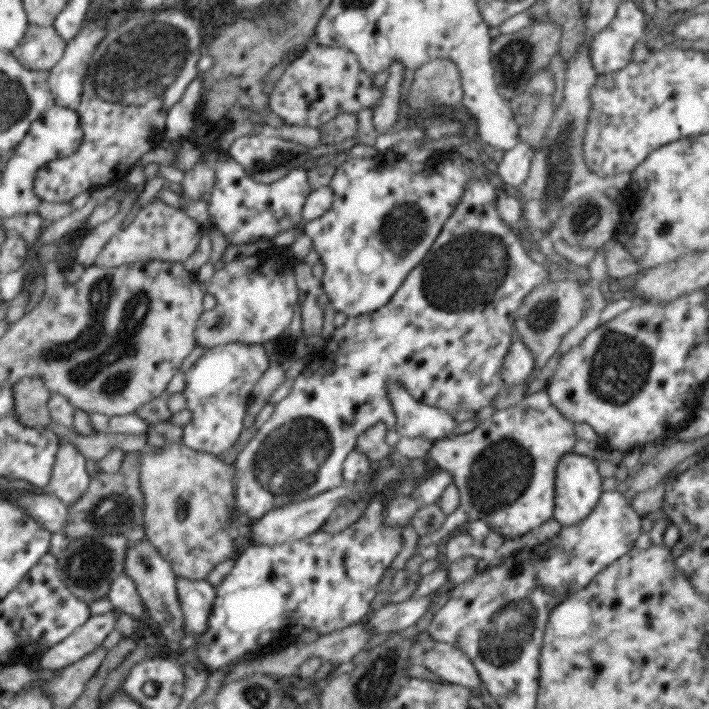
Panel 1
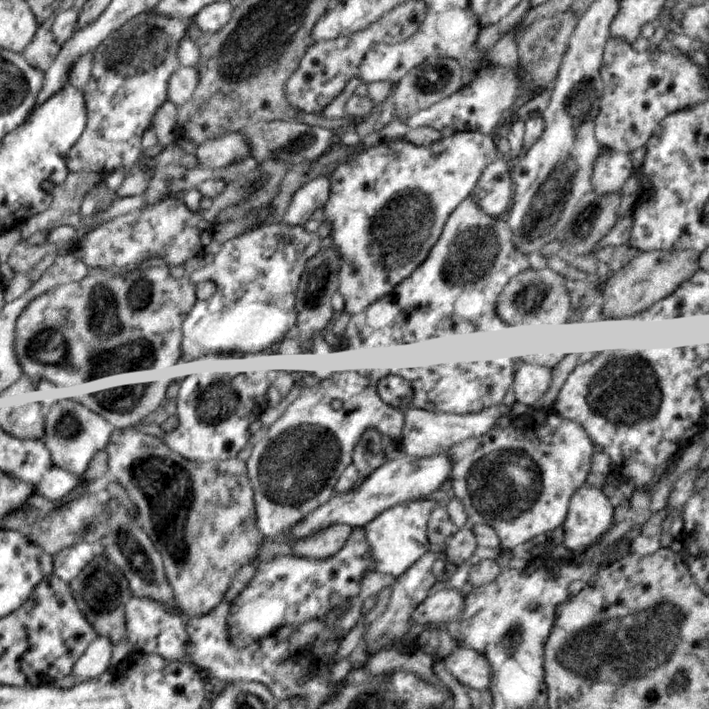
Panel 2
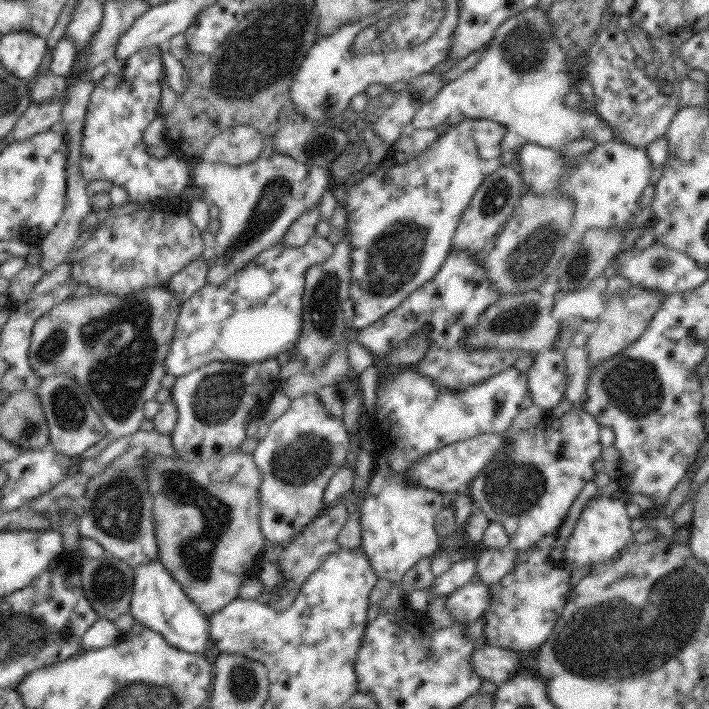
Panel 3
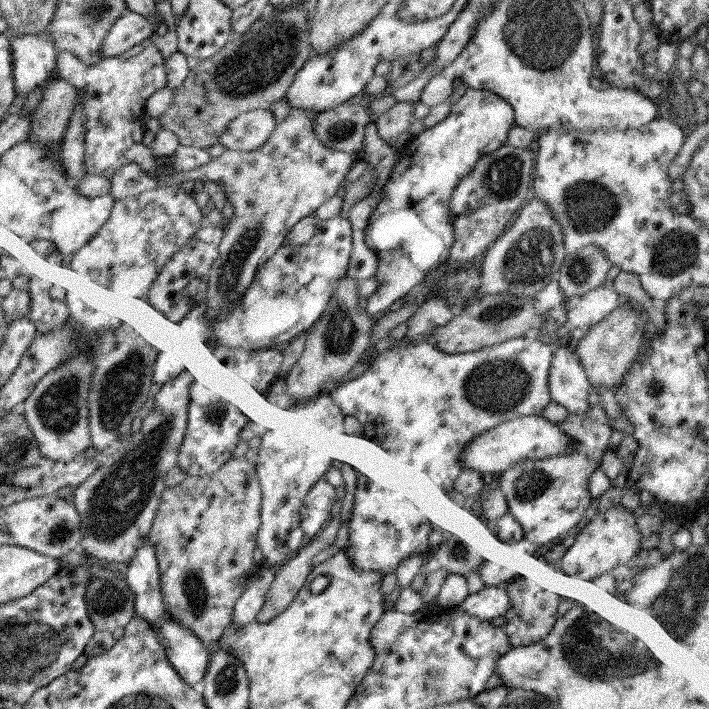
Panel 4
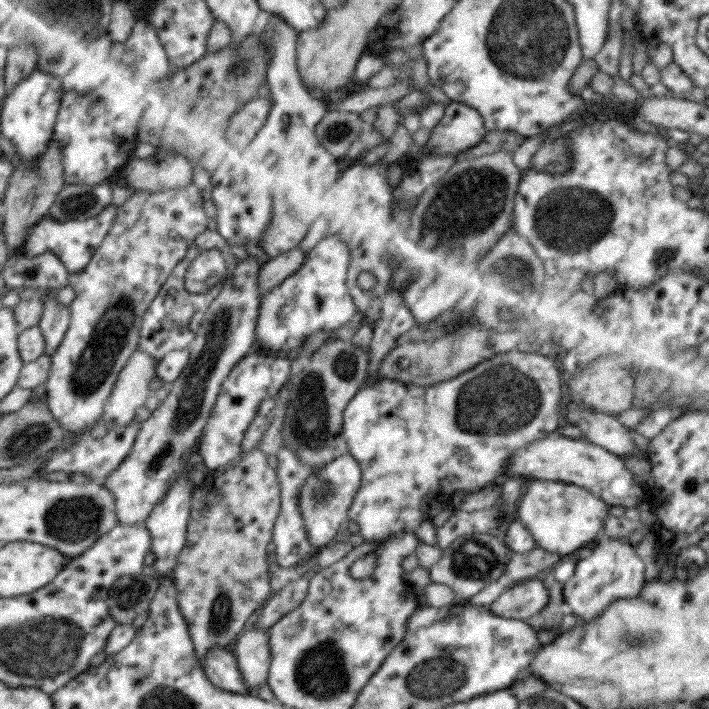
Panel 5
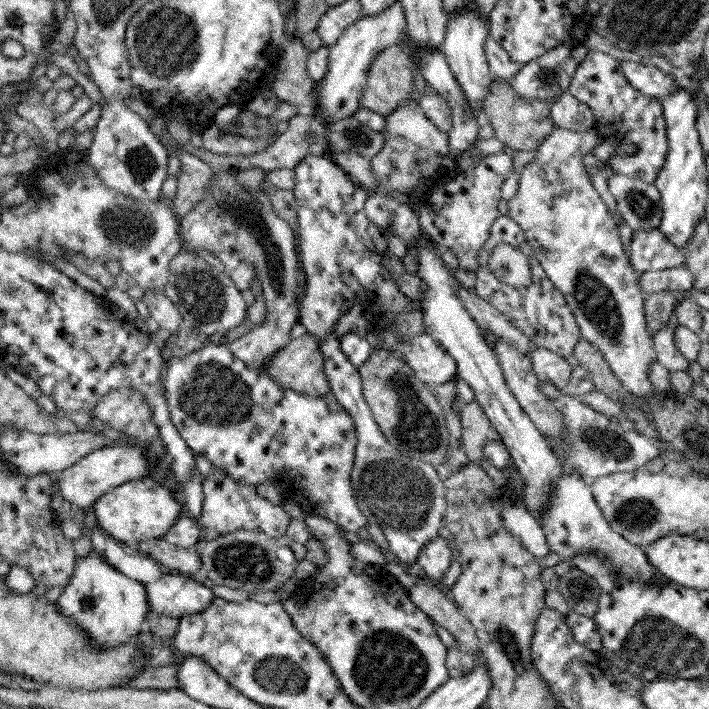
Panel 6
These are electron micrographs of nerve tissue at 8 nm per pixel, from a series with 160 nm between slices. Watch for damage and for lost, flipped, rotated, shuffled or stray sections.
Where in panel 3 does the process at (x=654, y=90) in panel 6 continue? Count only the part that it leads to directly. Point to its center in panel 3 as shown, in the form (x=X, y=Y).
(x=160, y=23)

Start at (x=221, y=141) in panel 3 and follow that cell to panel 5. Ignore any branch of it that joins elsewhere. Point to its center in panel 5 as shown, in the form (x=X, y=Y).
(x=246, y=123)

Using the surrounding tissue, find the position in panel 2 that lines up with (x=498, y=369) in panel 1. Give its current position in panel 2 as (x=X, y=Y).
(x=499, y=380)

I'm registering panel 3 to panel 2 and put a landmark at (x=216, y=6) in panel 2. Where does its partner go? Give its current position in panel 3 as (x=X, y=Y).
(x=217, y=17)

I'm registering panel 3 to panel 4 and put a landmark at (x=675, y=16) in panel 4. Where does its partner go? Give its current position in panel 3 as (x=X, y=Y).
(x=670, y=24)

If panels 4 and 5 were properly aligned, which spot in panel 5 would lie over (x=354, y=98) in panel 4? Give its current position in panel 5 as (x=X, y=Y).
(x=339, y=105)

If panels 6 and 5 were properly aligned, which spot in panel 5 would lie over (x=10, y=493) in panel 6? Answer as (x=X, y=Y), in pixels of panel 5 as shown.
(x=706, y=497)

